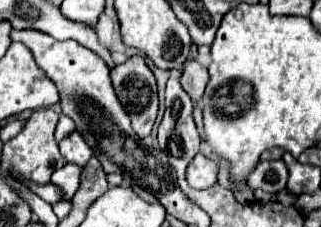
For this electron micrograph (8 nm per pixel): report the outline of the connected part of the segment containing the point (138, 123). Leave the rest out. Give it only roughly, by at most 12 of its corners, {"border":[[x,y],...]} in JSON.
{"border":[[143,56],[111,82],[139,138],[157,118],[157,84]]}

